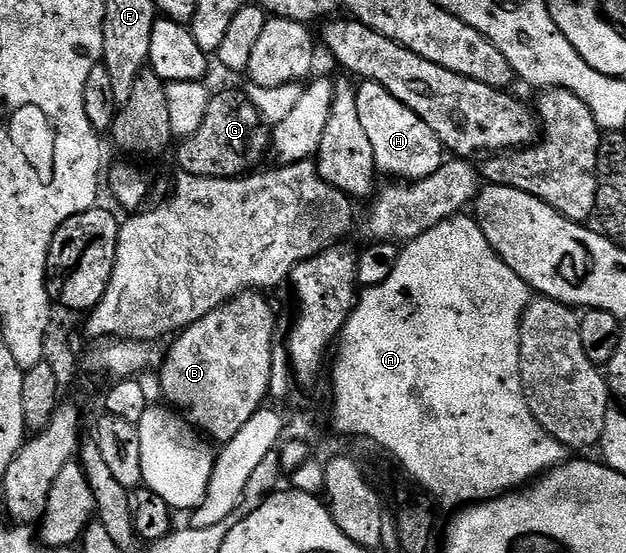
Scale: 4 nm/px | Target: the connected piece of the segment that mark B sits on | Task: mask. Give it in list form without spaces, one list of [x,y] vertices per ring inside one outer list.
[[[260,291],[240,293],[236,297],[231,297],[222,307],[210,311],[210,315],[198,319],[198,323],[194,323],[188,329],[183,330],[183,332],[175,338],[177,341],[169,347],[168,358],[165,359],[164,366],[160,369],[160,389],[164,392],[165,397],[163,397],[163,400],[167,402],[171,408],[183,414],[191,425],[195,425],[205,438],[211,439],[213,442],[218,441],[218,443],[225,443],[234,439],[234,435],[238,434],[238,431],[249,422],[250,417],[254,415],[255,412],[265,408],[267,401],[264,400],[269,400],[272,387],[272,354],[274,352],[272,339],[274,337],[274,313],[272,311],[271,303],[264,297],[267,296]]]

